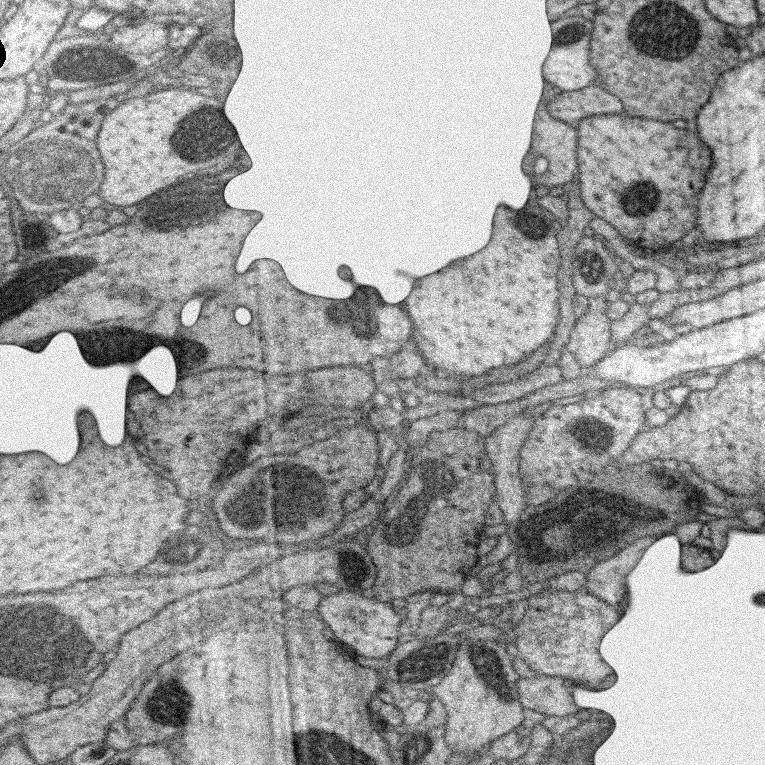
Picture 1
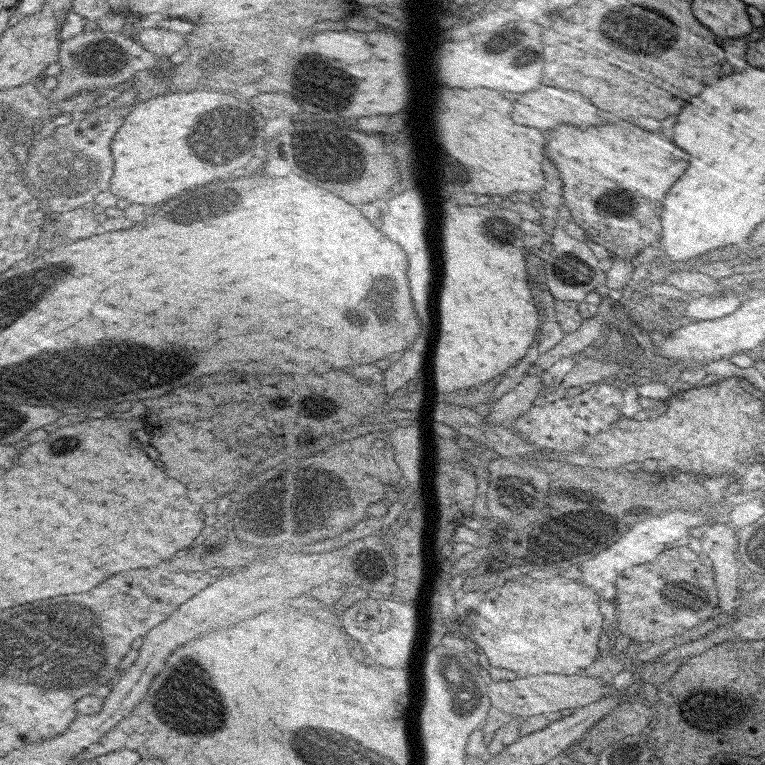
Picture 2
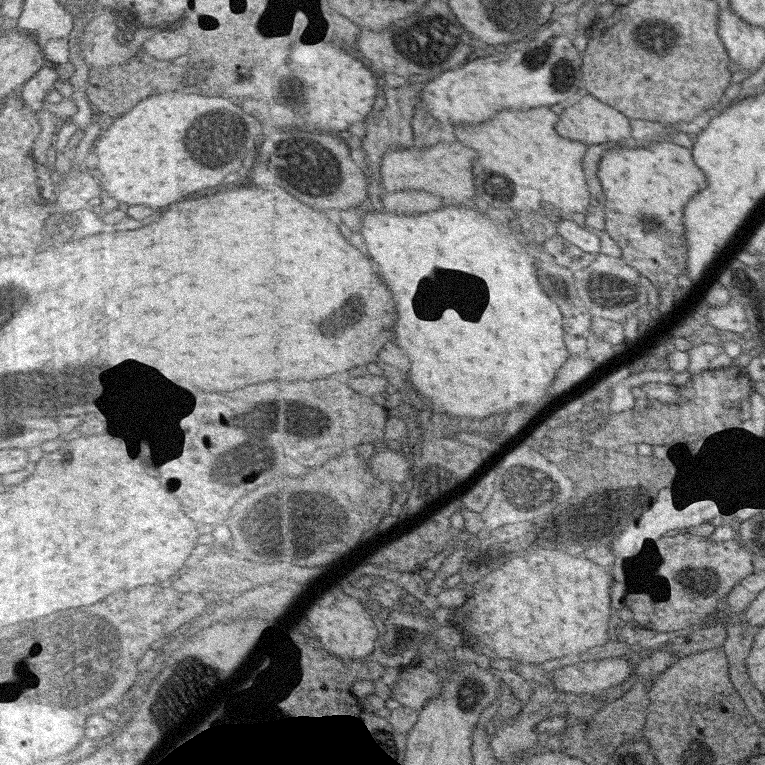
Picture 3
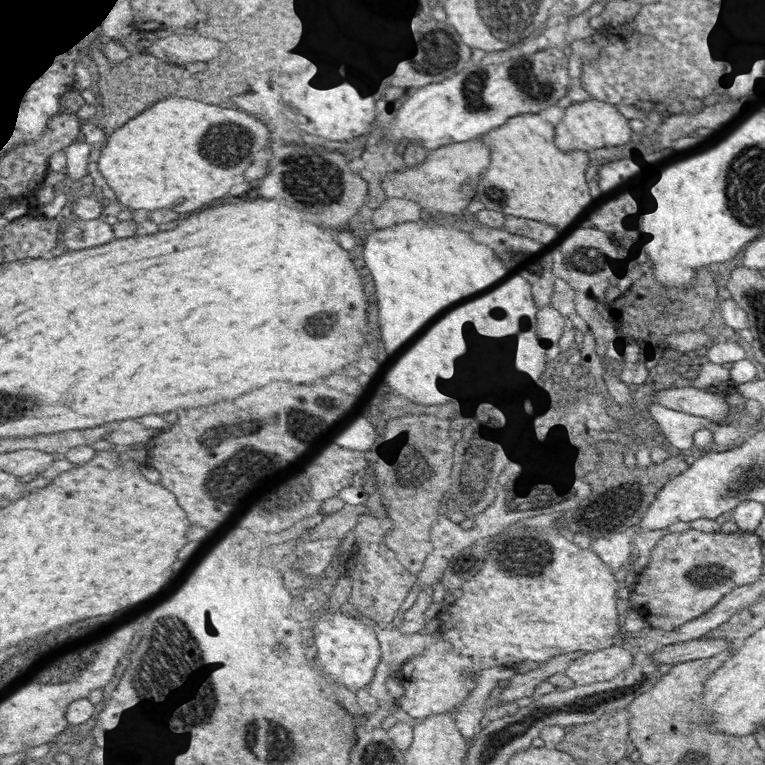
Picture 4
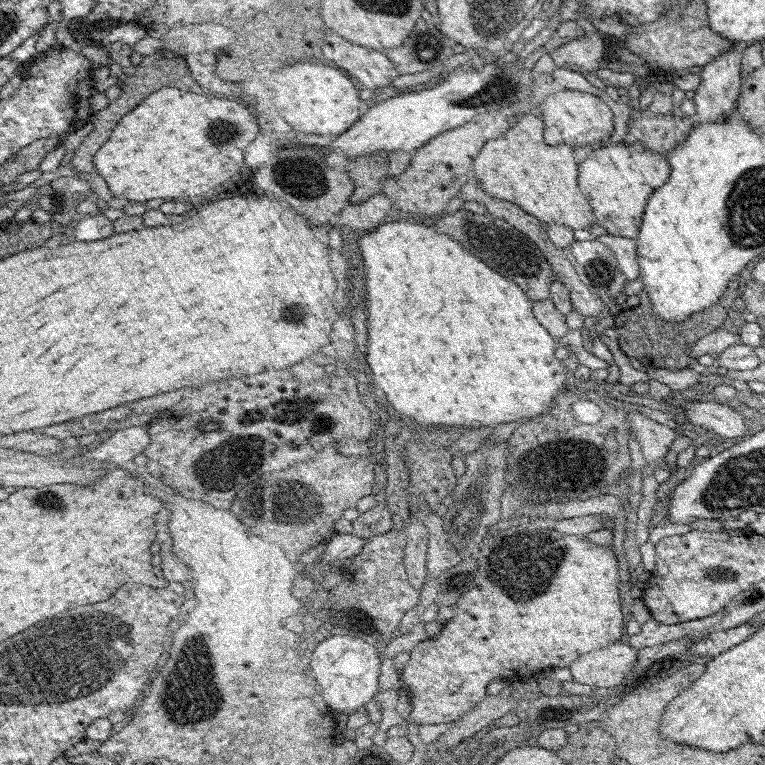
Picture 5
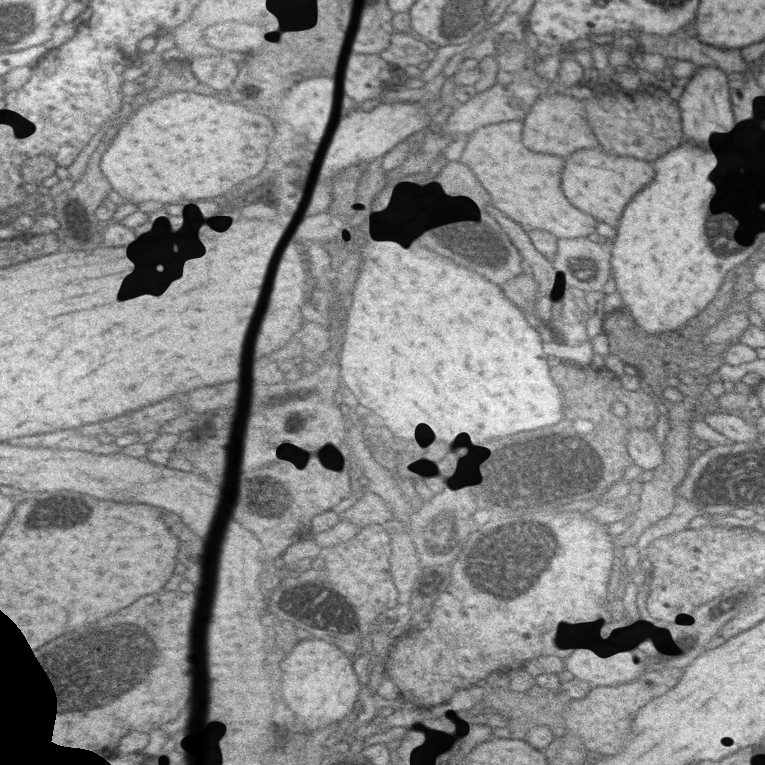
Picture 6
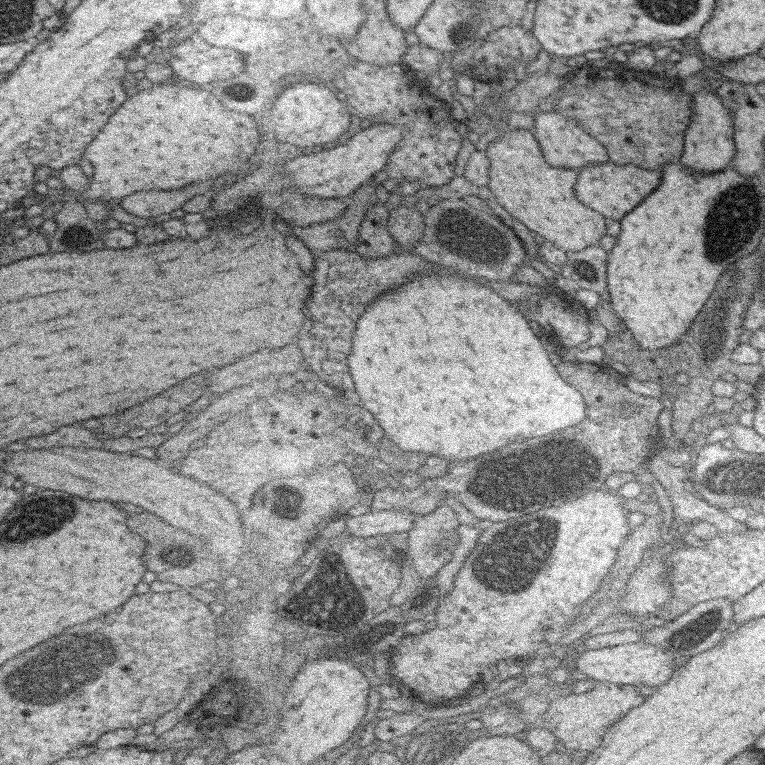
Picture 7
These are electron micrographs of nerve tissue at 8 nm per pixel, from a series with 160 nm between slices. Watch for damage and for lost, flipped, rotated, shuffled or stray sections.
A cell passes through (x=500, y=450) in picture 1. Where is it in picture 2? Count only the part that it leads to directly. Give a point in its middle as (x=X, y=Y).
(x=515, y=403)

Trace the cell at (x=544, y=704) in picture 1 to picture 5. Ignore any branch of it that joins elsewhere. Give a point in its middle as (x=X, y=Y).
(x=607, y=669)

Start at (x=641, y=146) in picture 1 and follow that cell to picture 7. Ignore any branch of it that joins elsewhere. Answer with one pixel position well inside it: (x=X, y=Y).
(x=614, y=190)

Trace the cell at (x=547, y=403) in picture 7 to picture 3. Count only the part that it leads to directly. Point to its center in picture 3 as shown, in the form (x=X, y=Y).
(x=483, y=336)

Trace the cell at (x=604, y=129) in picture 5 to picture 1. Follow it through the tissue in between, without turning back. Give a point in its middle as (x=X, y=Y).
(x=573, y=107)

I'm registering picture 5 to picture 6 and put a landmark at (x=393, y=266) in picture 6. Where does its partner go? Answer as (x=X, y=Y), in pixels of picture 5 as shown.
(x=410, y=270)

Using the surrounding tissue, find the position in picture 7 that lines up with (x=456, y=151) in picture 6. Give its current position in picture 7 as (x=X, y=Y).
(x=474, y=155)

